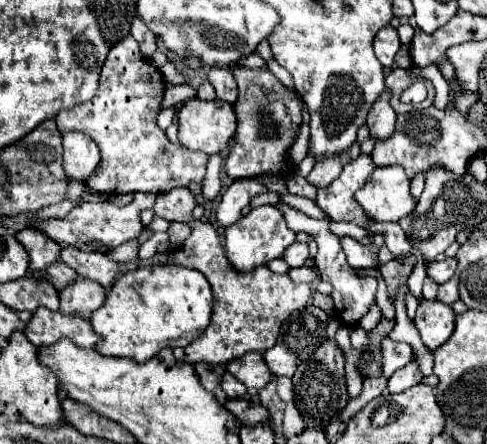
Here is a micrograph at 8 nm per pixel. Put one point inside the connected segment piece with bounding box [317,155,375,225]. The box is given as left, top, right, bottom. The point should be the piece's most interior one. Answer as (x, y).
(337, 200)

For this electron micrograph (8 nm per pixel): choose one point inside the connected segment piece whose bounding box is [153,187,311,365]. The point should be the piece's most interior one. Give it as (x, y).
(248, 308)

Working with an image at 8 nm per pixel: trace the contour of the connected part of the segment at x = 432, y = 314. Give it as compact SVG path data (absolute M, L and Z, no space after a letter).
M421 299L417 307L415 327L419 329L423 343L431 351L435 351L439 345L443 345L451 337L455 329L455 311L445 303Z

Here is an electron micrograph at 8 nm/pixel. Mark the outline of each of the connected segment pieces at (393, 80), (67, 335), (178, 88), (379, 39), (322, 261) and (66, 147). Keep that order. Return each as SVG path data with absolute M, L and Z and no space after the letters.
M395 69L385 77L385 85L391 93L391 107L395 109L395 113L405 113L405 111L413 111L411 105L403 105L399 101L399 95L403 89L407 89L413 83L413 73L409 69Z
M45 307L33 313L33 319L25 327L25 335L37 349L51 347L59 339L71 339L77 347L85 349L95 349L95 345L101 341L101 337L93 333L93 327L87 319L63 315L59 311L53 313Z
M169 85L164 98L169 98L171 105L183 103L196 96L196 89L190 85Z
M387 25L383 27L377 35L375 35L375 41L373 41L373 49L375 49L375 55L377 59L385 65L385 67L391 67L395 55L397 55L397 49L399 49L399 35L397 35L397 29Z
M283 203L283 209L285 209L285 219L287 219L287 225L299 233L299 231L305 231L305 233L313 233L315 235L315 241L317 241L317 247L319 247L319 253L315 257L315 263L321 271L321 279L331 283L333 285L333 301L335 301L335 311L339 311L339 317L343 319L345 325L357 325L359 319L369 311L369 305L375 303L375 291L377 291L377 279L375 277L367 277L367 279L357 279L355 277L355 269L347 263L345 259L345 253L343 253L343 247L339 243L339 237L335 237L331 231L329 231L329 221L325 219L313 219L313 217L307 217L305 213L301 211L295 211L291 209L289 205Z
M85 133L63 135L63 169L67 177L73 177L85 185L85 179L93 175L99 163L99 147Z

